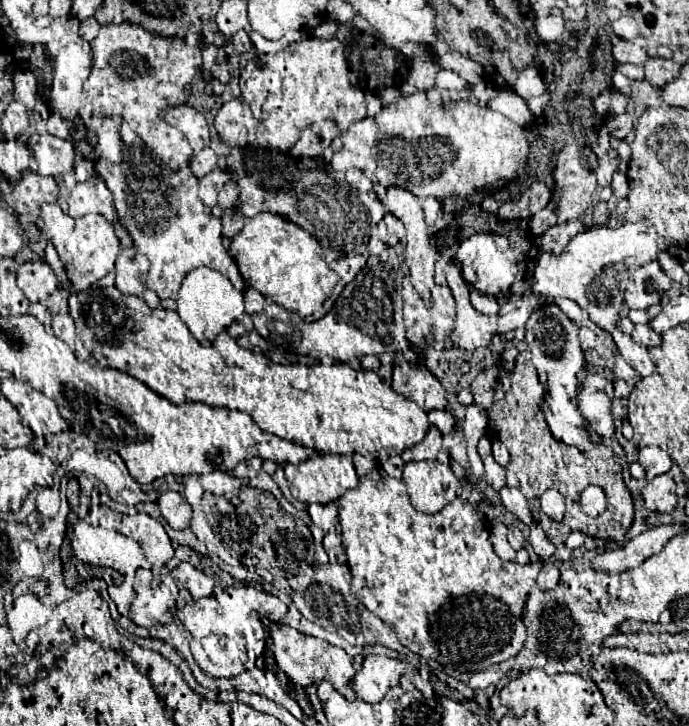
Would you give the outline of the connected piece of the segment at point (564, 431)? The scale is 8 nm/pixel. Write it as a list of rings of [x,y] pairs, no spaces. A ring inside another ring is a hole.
[[[544,300],[532,312],[526,328],[532,330],[536,336],[536,344],[532,346],[530,362],[534,364],[542,384],[546,386],[546,396],[550,402],[550,406],[548,406],[548,402],[542,404],[542,414],[544,414],[546,426],[550,428],[550,432],[556,440],[560,440],[568,446],[586,450],[590,444],[590,436],[588,436],[584,420],[576,408],[576,402],[574,402],[578,386],[580,386],[578,372],[584,370],[584,366],[586,366],[584,350],[580,348],[580,340],[578,340],[578,326],[574,322],[570,322],[558,306],[548,304]]]

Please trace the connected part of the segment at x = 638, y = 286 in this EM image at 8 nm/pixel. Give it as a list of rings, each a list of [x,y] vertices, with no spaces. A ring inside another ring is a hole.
[[[652,260],[650,264],[636,268],[632,278],[628,278],[624,302],[628,304],[628,308],[648,308],[660,302],[662,294],[666,294],[668,288],[670,278],[664,274],[658,260]]]

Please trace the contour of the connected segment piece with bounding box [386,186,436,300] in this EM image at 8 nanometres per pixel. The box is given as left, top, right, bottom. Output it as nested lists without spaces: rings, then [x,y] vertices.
[[[388,186],[386,188],[386,206],[388,206],[388,212],[396,214],[396,218],[400,218],[400,222],[406,228],[406,234],[404,234],[402,242],[404,242],[404,258],[406,258],[406,266],[408,266],[408,272],[410,272],[410,280],[412,280],[414,288],[428,300],[430,290],[436,286],[434,284],[436,252],[430,248],[430,230],[428,230],[428,224],[426,224],[426,220],[422,216],[420,198],[414,196],[404,186]]]

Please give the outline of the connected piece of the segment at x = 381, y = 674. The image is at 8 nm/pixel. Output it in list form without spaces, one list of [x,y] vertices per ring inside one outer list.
[[[366,654],[360,670],[352,676],[352,690],[364,702],[380,702],[386,690],[398,684],[404,664],[398,658],[388,658],[380,654]]]

